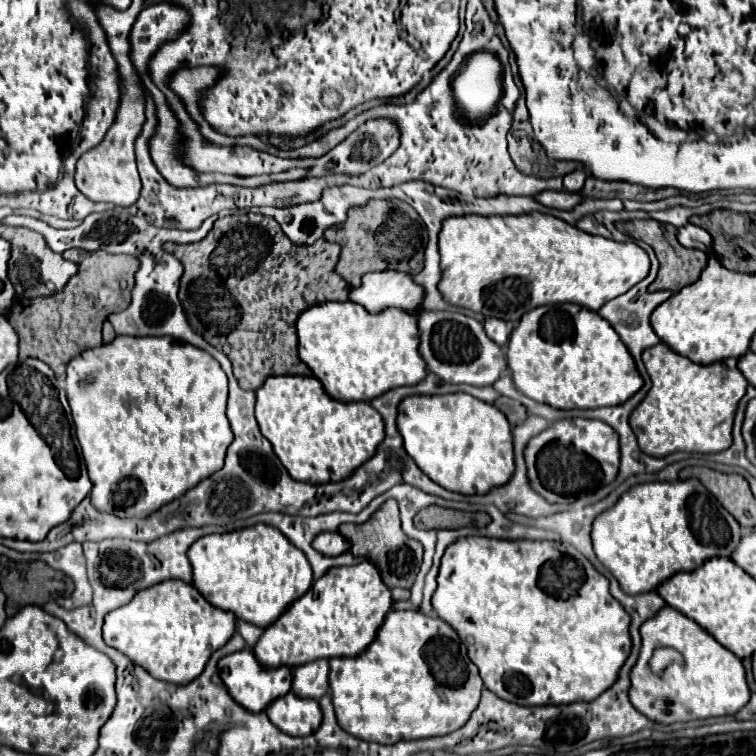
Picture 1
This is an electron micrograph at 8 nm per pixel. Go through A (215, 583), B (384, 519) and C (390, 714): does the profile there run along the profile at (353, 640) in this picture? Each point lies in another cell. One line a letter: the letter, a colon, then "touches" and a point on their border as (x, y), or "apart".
A: touches (290, 605)
B: touches (379, 574)
C: touches (367, 646)

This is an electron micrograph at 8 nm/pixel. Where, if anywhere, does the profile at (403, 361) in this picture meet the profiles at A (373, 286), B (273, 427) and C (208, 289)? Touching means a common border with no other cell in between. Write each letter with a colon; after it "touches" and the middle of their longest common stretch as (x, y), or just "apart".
A: touches (381, 311)
B: touches (334, 397)
C: touches (297, 334)

